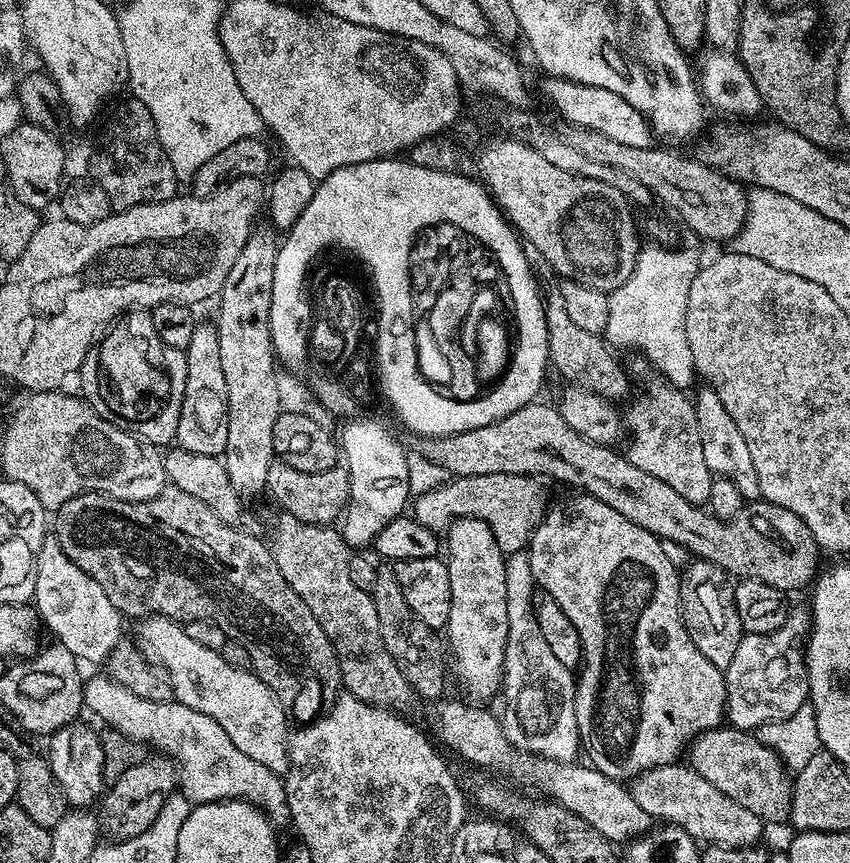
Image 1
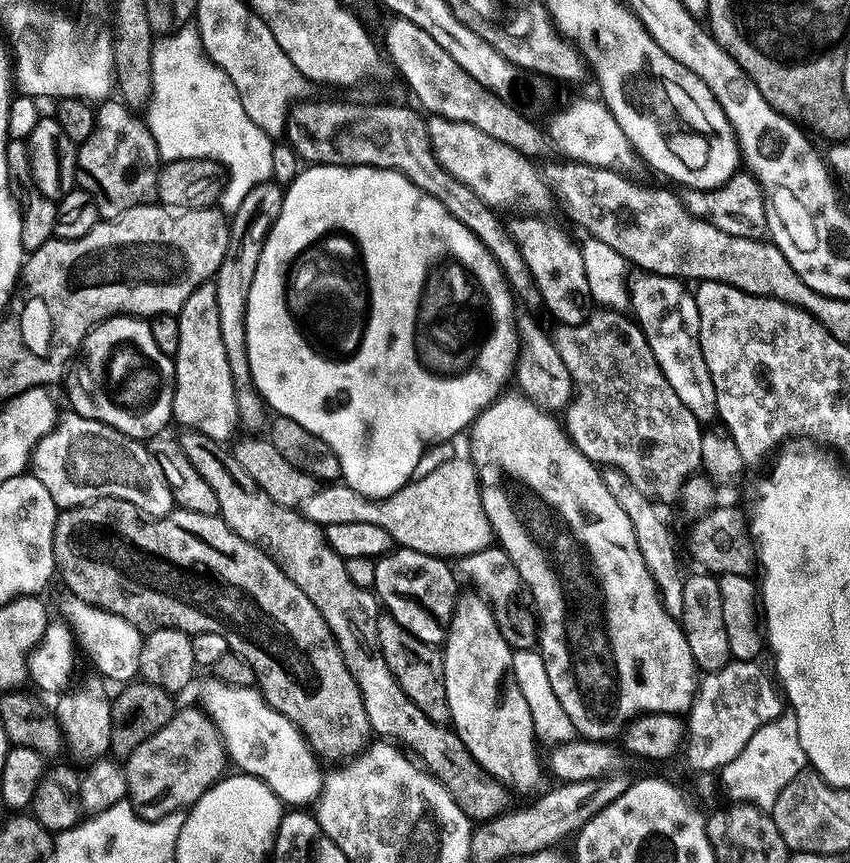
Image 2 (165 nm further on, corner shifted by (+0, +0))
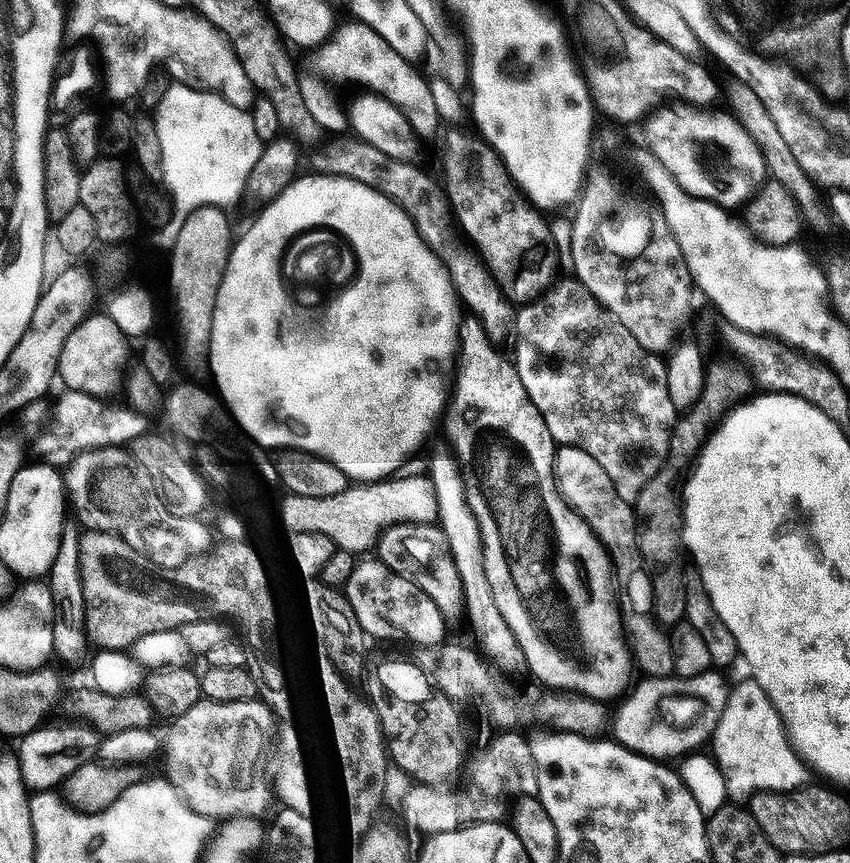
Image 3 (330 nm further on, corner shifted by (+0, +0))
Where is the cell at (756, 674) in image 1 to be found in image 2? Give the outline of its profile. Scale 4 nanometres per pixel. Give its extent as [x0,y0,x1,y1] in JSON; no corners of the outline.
[684,660,784,772]

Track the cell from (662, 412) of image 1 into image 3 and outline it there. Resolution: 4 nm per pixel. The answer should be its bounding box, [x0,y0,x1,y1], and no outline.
[514,278,678,497]

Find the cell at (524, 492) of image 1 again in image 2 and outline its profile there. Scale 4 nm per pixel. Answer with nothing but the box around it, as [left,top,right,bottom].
[302,454,494,558]

